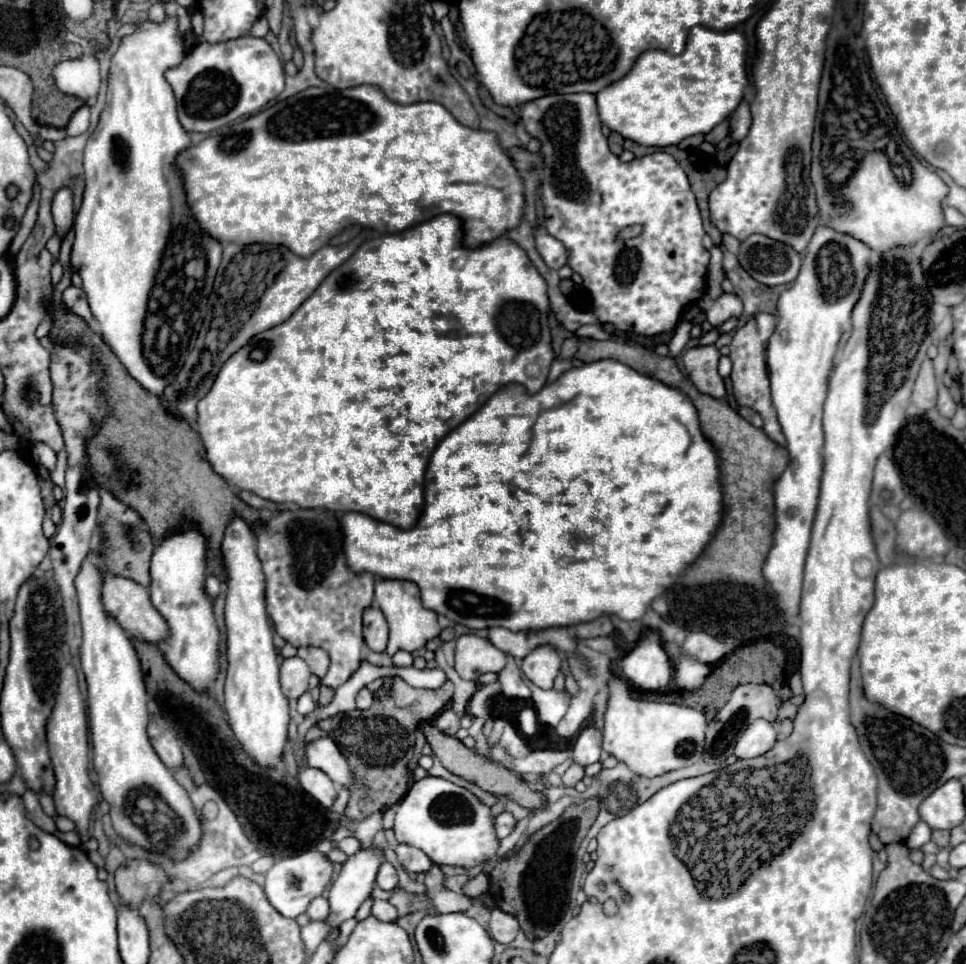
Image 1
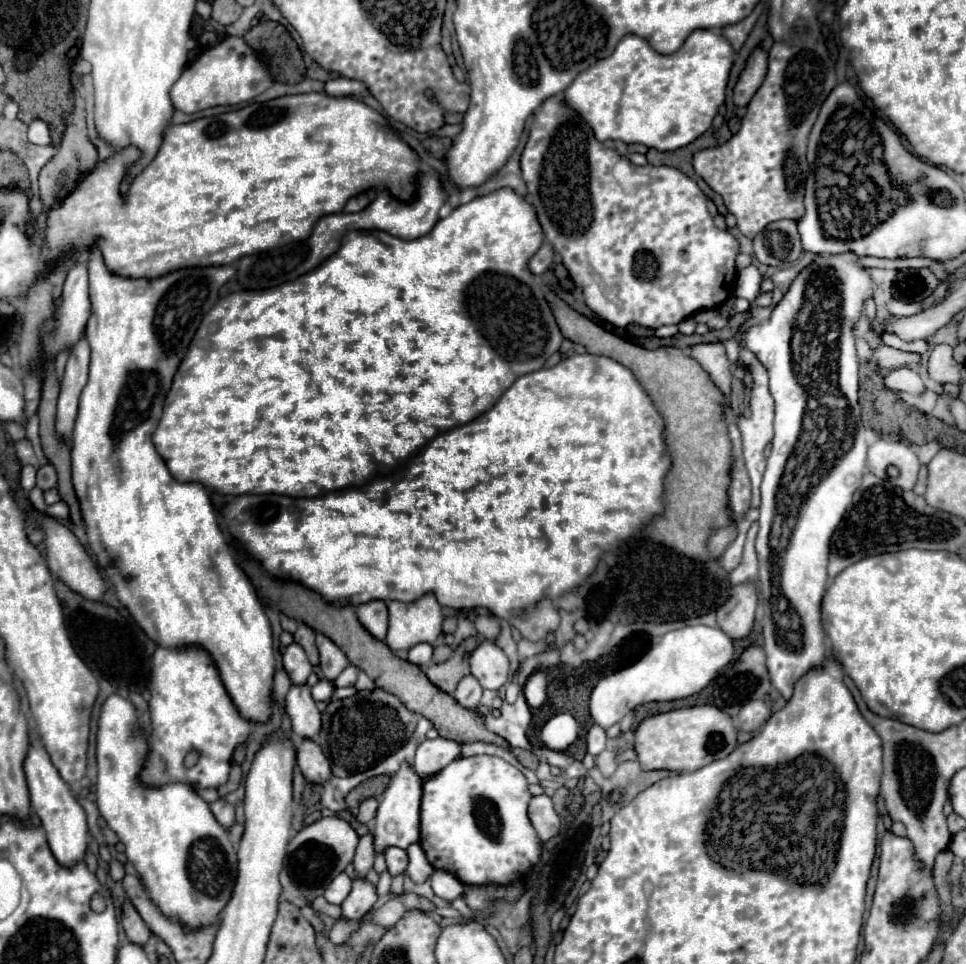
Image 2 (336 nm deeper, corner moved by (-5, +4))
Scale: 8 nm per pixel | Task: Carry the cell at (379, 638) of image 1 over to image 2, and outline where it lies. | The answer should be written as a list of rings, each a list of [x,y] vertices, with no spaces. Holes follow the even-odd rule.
[[[373,600],[373,602],[357,606],[357,618],[377,640],[385,640],[385,634],[387,634],[387,606],[385,606],[385,602]]]

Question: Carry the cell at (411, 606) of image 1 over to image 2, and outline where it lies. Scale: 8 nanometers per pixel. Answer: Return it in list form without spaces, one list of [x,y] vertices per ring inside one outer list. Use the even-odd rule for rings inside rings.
[[[425,594],[415,602],[387,602],[389,632],[385,644],[391,650],[409,650],[415,644],[433,644],[441,634],[443,612],[433,594]]]

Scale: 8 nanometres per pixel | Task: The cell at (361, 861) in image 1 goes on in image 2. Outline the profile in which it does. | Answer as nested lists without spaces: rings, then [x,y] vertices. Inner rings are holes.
[[[403,764],[399,772],[393,776],[391,784],[381,796],[379,810],[375,820],[371,822],[371,836],[375,852],[385,852],[389,846],[407,848],[409,844],[419,840],[419,804],[421,804],[421,784],[423,780],[413,772],[411,766]]]

